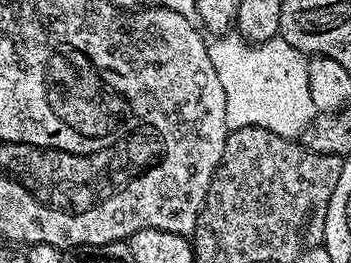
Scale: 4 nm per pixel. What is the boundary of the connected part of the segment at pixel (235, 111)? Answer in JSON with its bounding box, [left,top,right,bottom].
[209,33,317,139]

